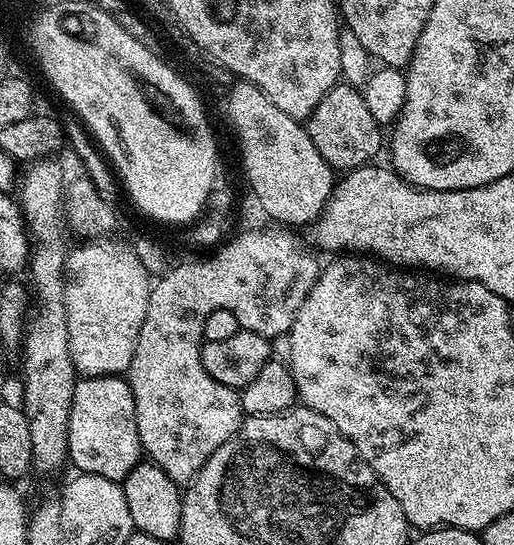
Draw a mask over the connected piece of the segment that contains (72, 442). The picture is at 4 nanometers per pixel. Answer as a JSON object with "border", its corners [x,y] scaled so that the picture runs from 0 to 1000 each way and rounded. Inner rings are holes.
{"border":[[[237,690],[165,692],[146,701],[142,739],[134,754],[134,783],[130,785],[130,837],[136,851],[148,853],[154,868],[196,872],[204,879],[239,884],[259,864],[259,857],[274,844],[274,818],[267,791],[267,761],[255,706]]]}

